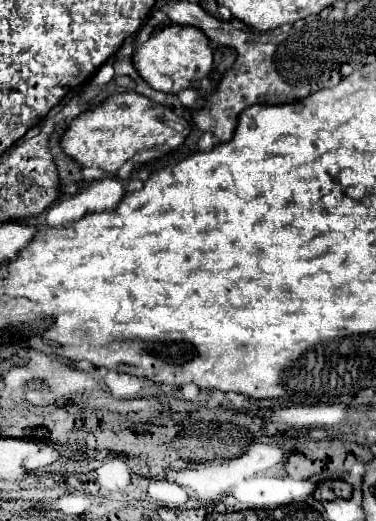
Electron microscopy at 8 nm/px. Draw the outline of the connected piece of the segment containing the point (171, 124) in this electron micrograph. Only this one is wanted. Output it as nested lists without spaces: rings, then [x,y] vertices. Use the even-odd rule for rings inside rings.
[[[121,92],[75,116],[61,138],[61,148],[79,166],[95,166],[115,178],[127,180],[143,164],[177,150],[189,132],[191,124],[169,106],[157,104],[137,92]]]

